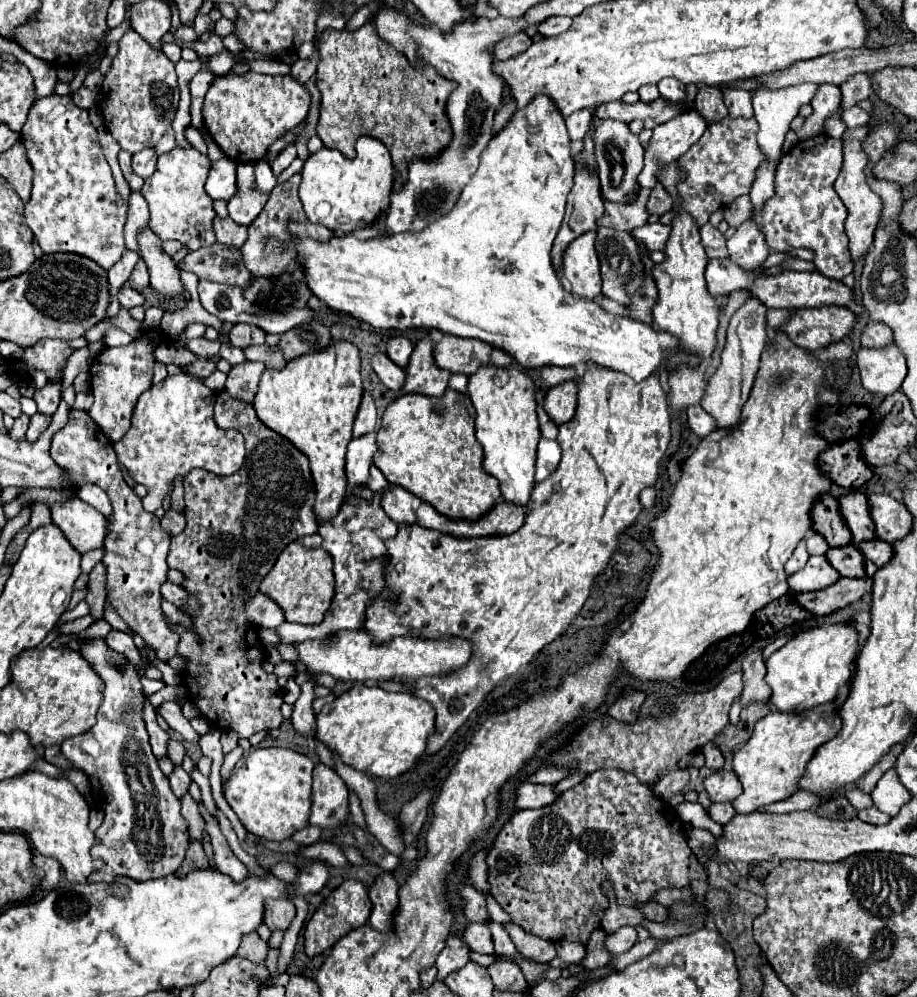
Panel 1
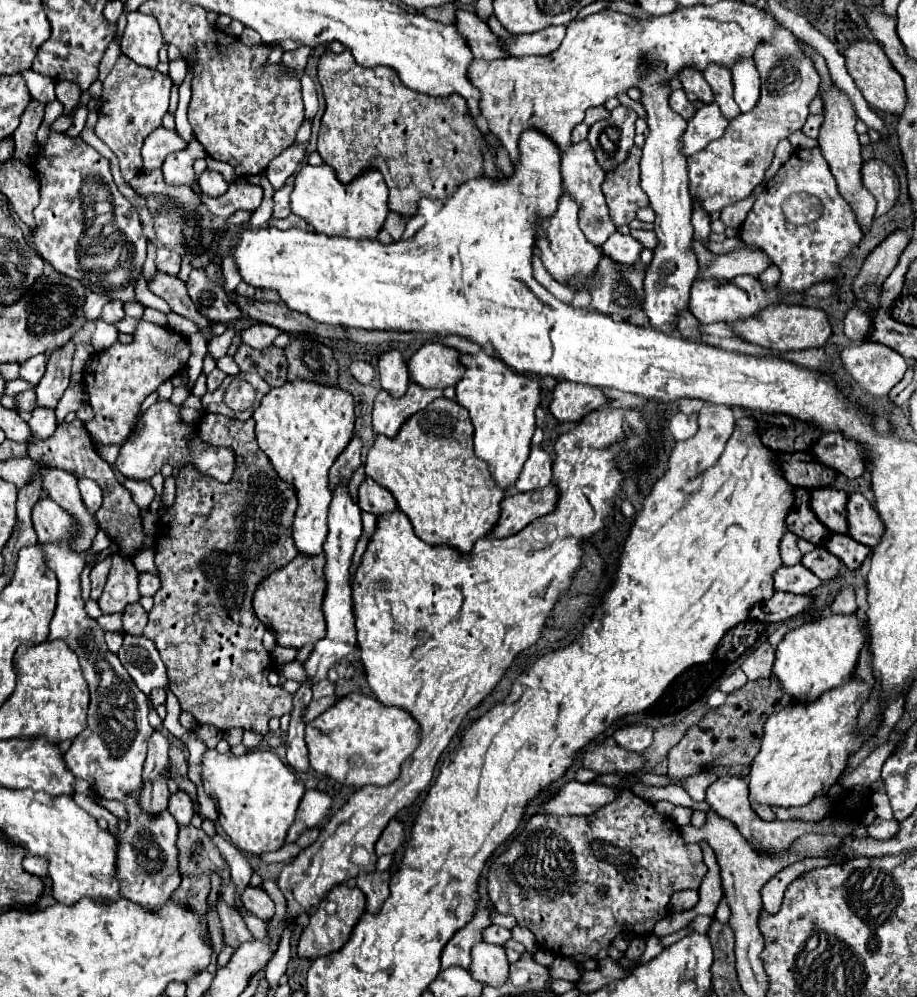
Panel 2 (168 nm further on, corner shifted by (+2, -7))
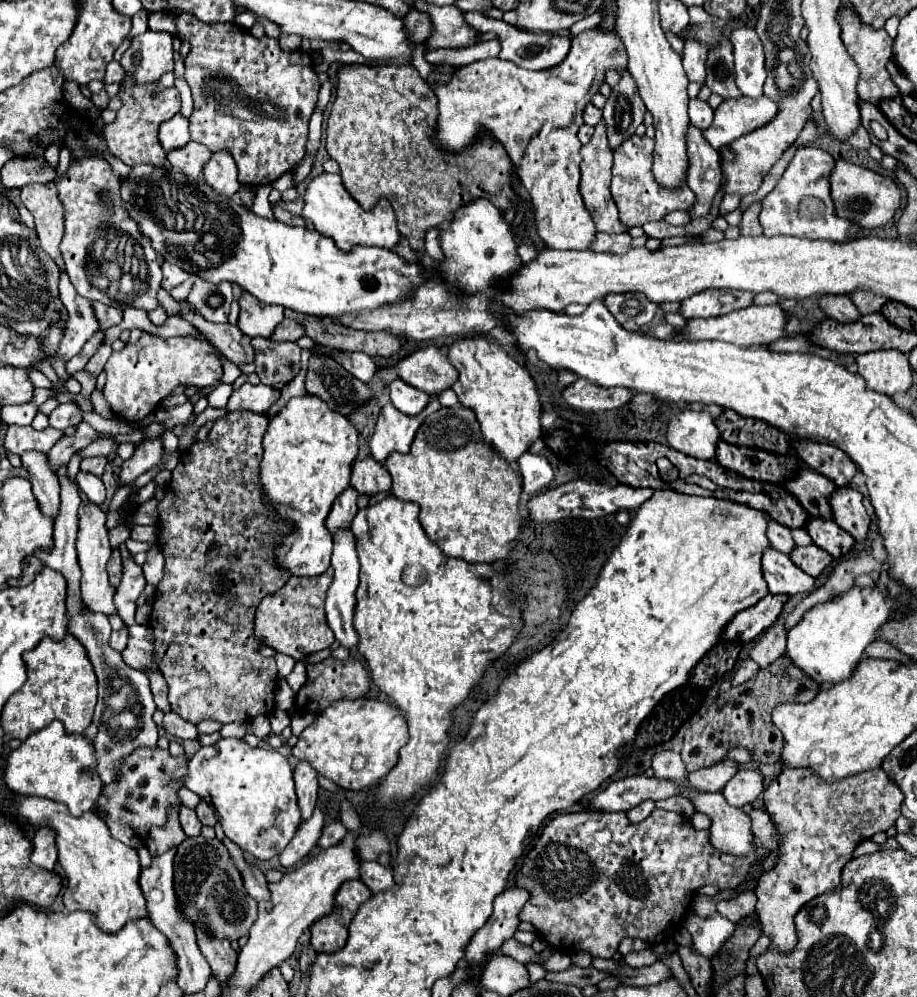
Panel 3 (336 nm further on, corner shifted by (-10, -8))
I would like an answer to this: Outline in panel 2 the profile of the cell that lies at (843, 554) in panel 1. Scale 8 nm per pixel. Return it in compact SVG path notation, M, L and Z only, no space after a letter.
M816 547L814 551L802 555L802 561L800 561L806 569L810 569L816 577L820 577L822 581L828 581L828 579L834 579L842 567L842 563L830 555L824 547Z

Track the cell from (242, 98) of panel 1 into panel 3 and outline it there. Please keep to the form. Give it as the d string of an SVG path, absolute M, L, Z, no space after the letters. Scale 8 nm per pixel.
M172 10L170 18L176 24L178 38L190 44L190 54L184 60L186 82L192 90L194 112L190 116L192 140L208 146L212 152L230 152L238 166L238 180L242 184L272 184L292 164L304 156L308 140L308 122L318 102L320 82L314 72L312 56L306 50L282 52L274 38L254 38L246 28L234 22L206 24L194 14Z

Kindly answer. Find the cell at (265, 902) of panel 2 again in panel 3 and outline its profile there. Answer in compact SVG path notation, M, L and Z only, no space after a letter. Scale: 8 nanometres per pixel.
M228 838L222 840L222 844L228 848L230 856L234 856L234 864L238 864L240 872L244 874L244 886L246 886L246 892L256 900L256 902L268 902L270 900L270 888L268 888L268 882L264 878L264 874L258 870L258 868L250 868L242 856L242 850Z

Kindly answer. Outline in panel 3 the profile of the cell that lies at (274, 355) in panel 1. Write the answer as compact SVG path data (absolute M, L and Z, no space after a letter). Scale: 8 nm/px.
M254 338L254 366L260 382L268 386L288 384L300 372L300 346L296 342L270 342L266 338Z

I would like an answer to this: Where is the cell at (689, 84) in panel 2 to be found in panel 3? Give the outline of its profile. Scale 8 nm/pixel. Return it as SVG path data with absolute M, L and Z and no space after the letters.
M690 42L690 46L684 46L684 70L688 74L690 82L704 84L706 82L706 46L700 42Z

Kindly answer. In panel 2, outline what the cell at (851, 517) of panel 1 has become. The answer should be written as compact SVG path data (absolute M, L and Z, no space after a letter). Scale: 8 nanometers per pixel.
M822 487L822 489L810 489L810 509L826 525L826 529L834 533L846 533L846 499L848 495L844 491L838 491L834 487Z

